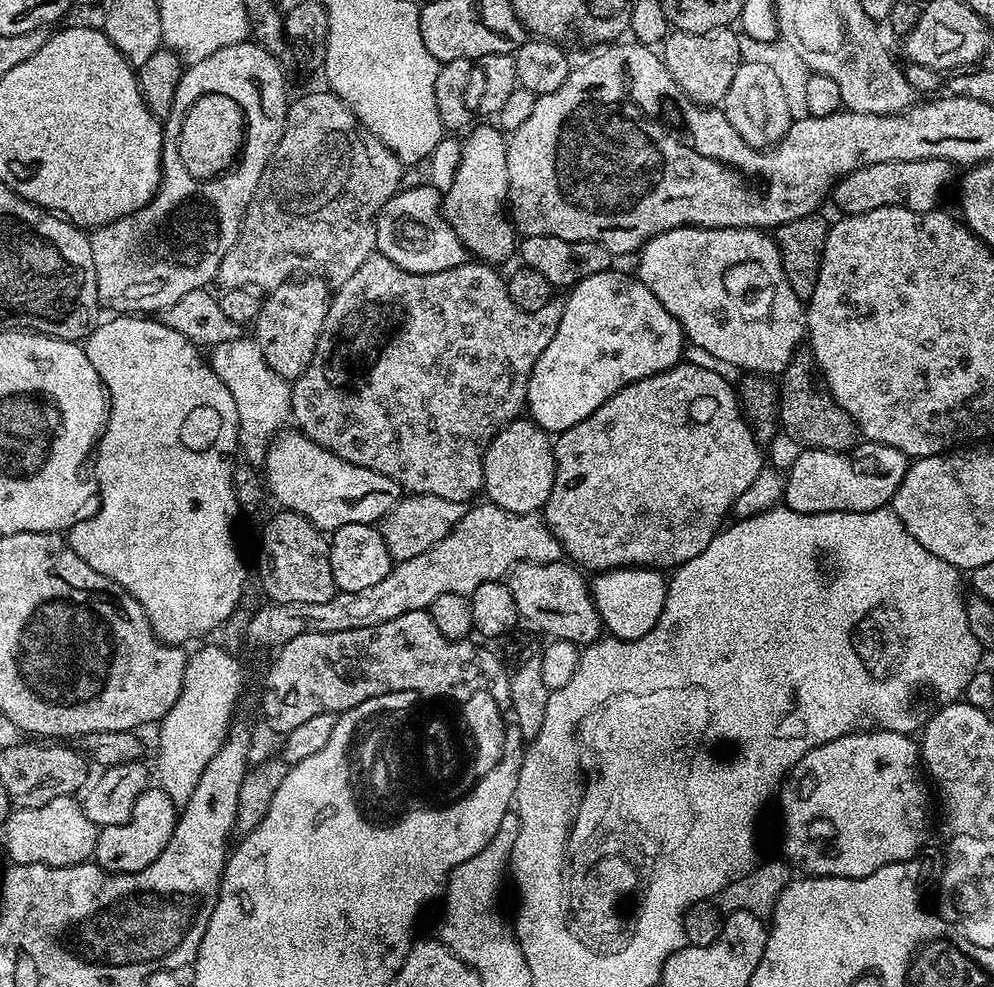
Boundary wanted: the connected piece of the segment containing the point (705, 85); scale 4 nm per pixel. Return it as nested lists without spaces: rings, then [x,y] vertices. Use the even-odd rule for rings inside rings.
[[[720,29],[716,33],[706,35],[694,35],[684,31],[671,31],[662,45],[662,59],[671,76],[683,92],[693,101],[705,106],[716,106],[723,103],[727,90],[737,74],[737,68],[741,64],[744,54],[740,46],[741,37],[732,32],[733,29]]]

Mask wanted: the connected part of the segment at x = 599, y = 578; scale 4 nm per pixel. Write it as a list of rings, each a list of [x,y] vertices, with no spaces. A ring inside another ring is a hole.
[[[611,568],[608,572],[595,573],[590,580],[592,601],[600,615],[603,631],[609,637],[622,640],[640,639],[654,628],[659,615],[662,614],[663,603],[666,602],[667,588],[665,573],[655,568]]]

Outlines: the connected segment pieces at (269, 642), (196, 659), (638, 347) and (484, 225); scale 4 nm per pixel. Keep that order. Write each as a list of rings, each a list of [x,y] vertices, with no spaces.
[[[491,502],[483,503],[477,508],[469,507],[458,526],[454,526],[442,542],[430,546],[424,554],[418,554],[418,558],[393,563],[390,574],[366,590],[337,590],[330,602],[265,603],[265,608],[251,613],[247,639],[264,648],[275,649],[290,642],[290,638],[298,638],[298,634],[334,634],[338,630],[378,626],[378,622],[390,622],[390,618],[398,618],[401,614],[425,611],[434,598],[442,594],[468,596],[482,582],[507,577],[513,564],[549,564],[564,556],[564,547],[548,529],[543,515],[535,512],[518,514],[502,510]]]
[[[208,644],[187,657],[178,701],[158,726],[157,781],[178,808],[190,800],[206,766],[227,740],[243,686],[241,664],[222,647]]]
[[[616,271],[590,274],[590,278],[582,278],[582,282],[572,285],[564,300],[562,322],[530,374],[526,412],[532,423],[549,434],[559,434],[570,430],[570,426],[578,426],[578,422],[590,418],[602,402],[618,394],[618,390],[627,384],[666,372],[681,363],[683,356],[680,355],[686,347],[682,326],[635,275]]]
[[[484,122],[481,128],[475,128],[467,133],[468,137],[463,137],[460,165],[456,167],[452,185],[443,193],[442,207],[448,224],[469,253],[477,261],[500,266],[503,260],[511,256],[513,259],[518,248],[518,233],[508,209],[508,142],[505,133],[491,123]]]

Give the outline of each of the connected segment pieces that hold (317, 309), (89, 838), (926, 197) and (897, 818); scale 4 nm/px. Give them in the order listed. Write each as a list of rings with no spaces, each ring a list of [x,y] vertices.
[[[315,274],[279,284],[263,297],[260,313],[254,321],[254,339],[262,350],[262,358],[266,358],[266,366],[270,366],[270,370],[274,370],[274,374],[283,380],[294,382],[306,370],[306,366],[310,366],[310,358],[314,358],[316,343],[326,322],[329,299],[328,281]]]
[[[72,796],[54,798],[46,806],[16,808],[2,825],[4,848],[13,864],[74,866],[91,861],[96,854],[98,825],[86,818],[83,803]]]
[[[915,160],[914,162],[878,162],[874,166],[859,168],[837,182],[834,201],[841,213],[853,216],[866,210],[876,210],[878,206],[902,206],[915,212],[930,212],[937,207],[940,195],[952,184],[953,165],[946,160]]]
[[[853,730],[846,736],[839,736],[834,738],[830,742],[826,742],[822,746],[817,748],[812,748],[806,753],[806,755],[801,758],[799,762],[796,763],[789,771],[788,775],[784,777],[783,784],[780,785],[778,789],[778,800],[780,796],[780,820],[784,823],[784,852],[783,855],[786,857],[787,863],[789,865],[804,868],[803,870],[809,876],[833,876],[834,878],[866,878],[866,874],[874,874],[874,870],[882,870],[882,866],[887,864],[897,864],[899,860],[910,860],[913,859],[917,854],[916,851],[924,844],[924,839],[928,836],[928,796],[924,793],[924,788],[920,785],[920,772],[922,776],[922,757],[920,755],[920,749],[918,747],[917,741],[913,739],[911,735],[902,732],[889,732],[887,730],[872,730],[876,732],[860,732]]]

